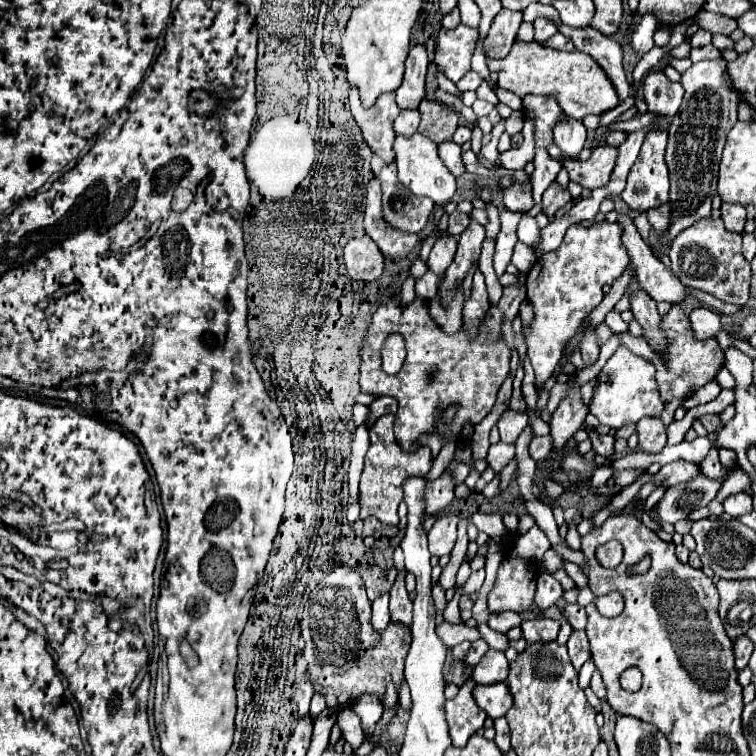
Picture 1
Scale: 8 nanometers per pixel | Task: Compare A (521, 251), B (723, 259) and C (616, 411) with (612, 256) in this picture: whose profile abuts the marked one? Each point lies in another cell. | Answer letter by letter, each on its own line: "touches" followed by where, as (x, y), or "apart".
A: touches (532, 265)
B: apart
C: apart

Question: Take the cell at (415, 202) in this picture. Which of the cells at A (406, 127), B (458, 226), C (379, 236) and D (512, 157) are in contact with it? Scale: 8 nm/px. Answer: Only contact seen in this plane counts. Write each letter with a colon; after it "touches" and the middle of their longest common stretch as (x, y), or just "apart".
A: apart
B: apart
C: touches (382, 215)
D: apart

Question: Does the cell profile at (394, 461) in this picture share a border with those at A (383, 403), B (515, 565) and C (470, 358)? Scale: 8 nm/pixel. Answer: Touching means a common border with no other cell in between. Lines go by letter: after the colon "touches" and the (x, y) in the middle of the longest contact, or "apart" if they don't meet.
A: touches (381, 416)
B: apart
C: touches (398, 442)

